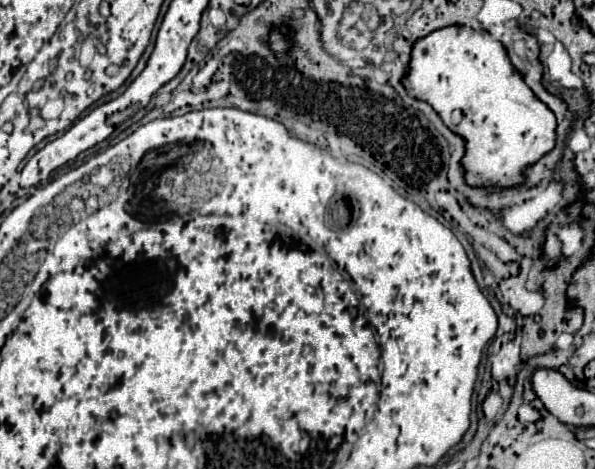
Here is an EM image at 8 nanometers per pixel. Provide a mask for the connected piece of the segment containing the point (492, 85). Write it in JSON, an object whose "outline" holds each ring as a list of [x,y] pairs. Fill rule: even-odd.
{"outline":[[[445,27],[433,31],[431,35],[419,39],[411,51],[409,77],[405,77],[405,87],[411,97],[427,101],[449,125],[453,131],[465,137],[467,153],[463,165],[467,169],[469,185],[501,185],[511,187],[521,183],[521,171],[535,163],[541,155],[553,149],[555,145],[555,115],[533,95],[525,85],[521,75],[513,69],[505,47],[491,35],[467,27]],[[453,111],[461,111],[463,121],[453,123]]]}

